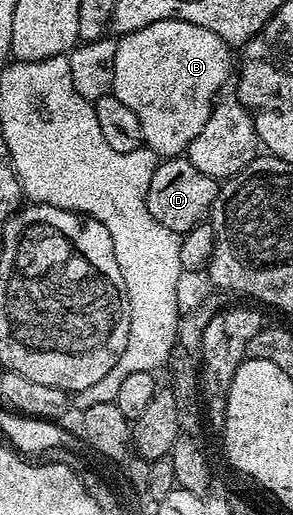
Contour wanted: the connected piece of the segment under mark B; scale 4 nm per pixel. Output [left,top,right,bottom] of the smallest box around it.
[112,21,230,159]

